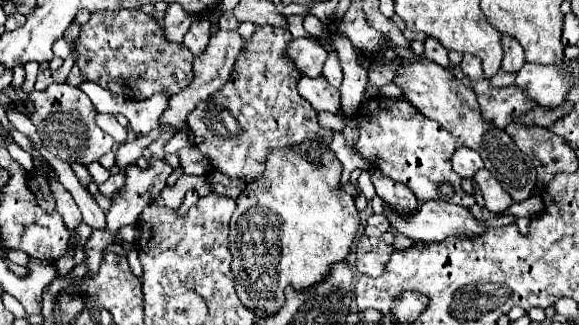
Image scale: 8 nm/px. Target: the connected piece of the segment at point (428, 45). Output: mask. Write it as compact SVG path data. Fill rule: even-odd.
M427 37L425 39L425 53L423 53L427 59L439 63L441 67L449 67L449 59L447 59L447 49L437 41L437 39L431 39Z

